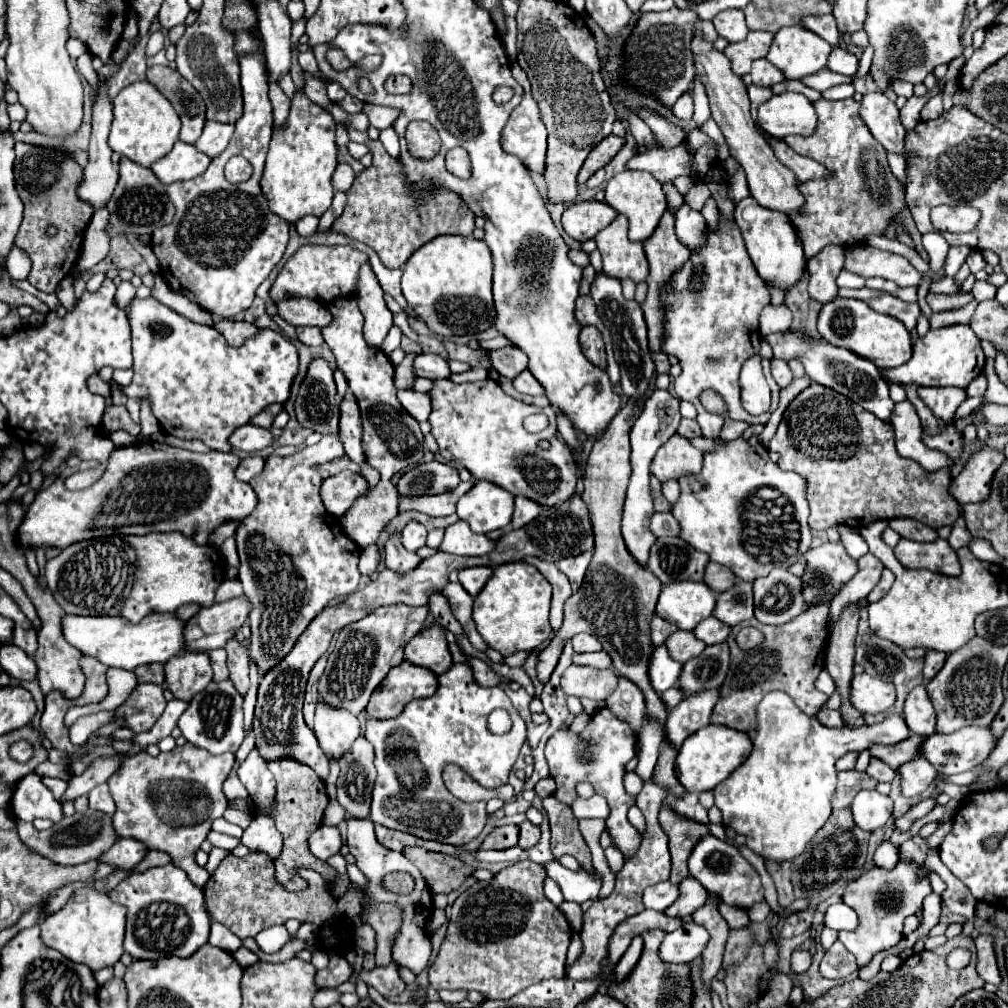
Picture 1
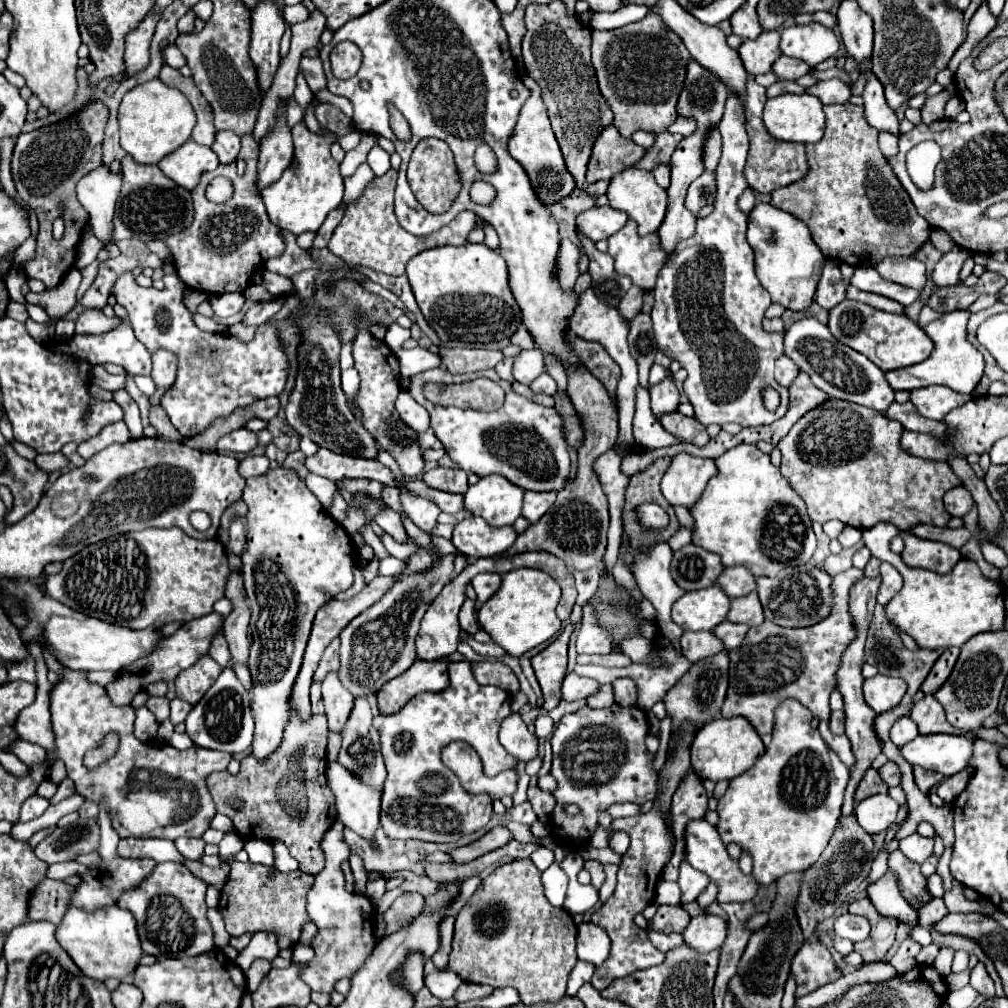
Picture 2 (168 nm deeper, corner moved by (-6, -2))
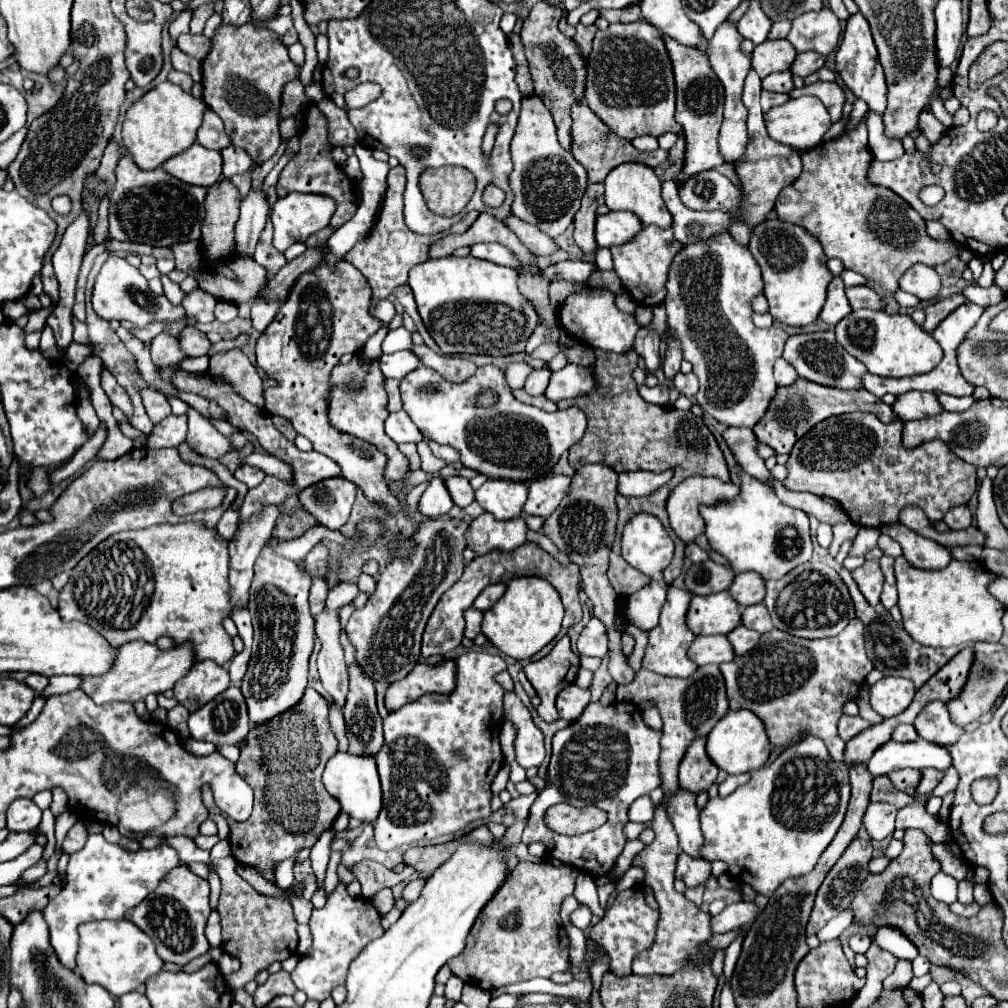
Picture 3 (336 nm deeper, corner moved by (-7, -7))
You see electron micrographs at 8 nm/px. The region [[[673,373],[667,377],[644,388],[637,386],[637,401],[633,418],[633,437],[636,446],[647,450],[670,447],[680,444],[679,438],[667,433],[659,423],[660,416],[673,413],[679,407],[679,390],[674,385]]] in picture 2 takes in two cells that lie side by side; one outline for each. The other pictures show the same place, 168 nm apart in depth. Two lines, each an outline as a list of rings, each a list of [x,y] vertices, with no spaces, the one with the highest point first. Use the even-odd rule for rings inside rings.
[[[669,372],[660,383],[649,385],[651,408],[657,418],[667,413],[673,413],[679,407],[680,394],[674,385],[675,381],[672,375],[673,373]]]
[[[638,385],[636,395],[637,401],[633,418],[633,437],[636,446],[646,445],[640,448],[653,450],[680,444],[681,440],[667,433],[659,423],[659,418],[654,416],[649,388]]]

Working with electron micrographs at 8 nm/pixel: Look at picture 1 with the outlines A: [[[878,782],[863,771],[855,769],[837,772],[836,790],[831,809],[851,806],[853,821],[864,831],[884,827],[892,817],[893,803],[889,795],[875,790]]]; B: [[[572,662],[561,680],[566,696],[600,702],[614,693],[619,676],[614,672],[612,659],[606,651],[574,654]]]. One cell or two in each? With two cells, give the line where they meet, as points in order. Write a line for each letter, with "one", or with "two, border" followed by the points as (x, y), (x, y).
A: two, border (874, 790), (860, 790), (855, 795), (851, 805)
B: two, border (573, 664), (596, 666), (598, 668), (611, 666)

